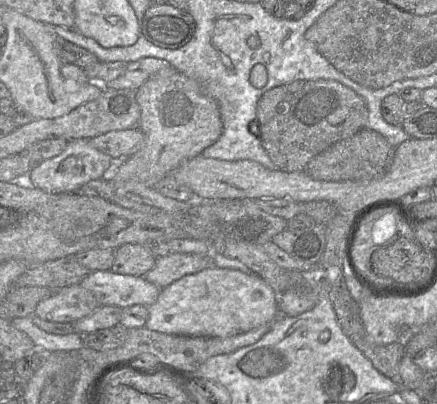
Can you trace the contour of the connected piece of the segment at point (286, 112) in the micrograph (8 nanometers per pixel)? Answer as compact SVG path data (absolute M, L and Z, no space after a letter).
M295 80L266 91L257 103L260 141L272 162L284 171L304 170L311 159L332 144L365 128L367 119L368 109L364 99L336 80Z

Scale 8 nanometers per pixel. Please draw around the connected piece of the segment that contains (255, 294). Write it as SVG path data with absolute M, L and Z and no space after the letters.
M215 266L186 275L163 288L156 302L148 309L146 328L166 334L195 337L229 337L272 323L278 318L277 295L261 277Z

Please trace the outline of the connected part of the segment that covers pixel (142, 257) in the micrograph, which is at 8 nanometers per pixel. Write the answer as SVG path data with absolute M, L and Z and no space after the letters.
M130 243L115 250L111 271L122 275L144 277L155 266L157 257L141 244Z

